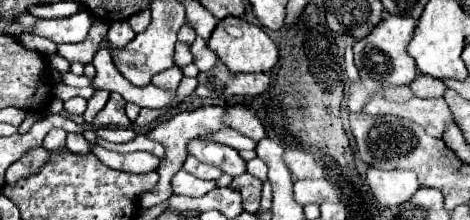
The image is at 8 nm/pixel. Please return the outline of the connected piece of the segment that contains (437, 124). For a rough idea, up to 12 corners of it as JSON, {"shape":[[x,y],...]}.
{"shape":[[374,96],[368,114],[414,120],[440,138],[454,116],[444,98],[412,98],[404,104]]}

